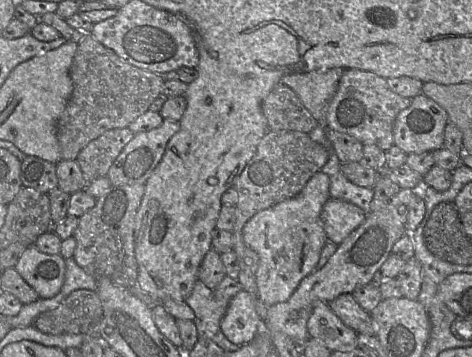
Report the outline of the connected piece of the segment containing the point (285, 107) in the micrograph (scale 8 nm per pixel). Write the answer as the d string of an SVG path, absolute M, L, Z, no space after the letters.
M276 85L262 102L270 131L291 130L309 133L319 124L288 86Z

